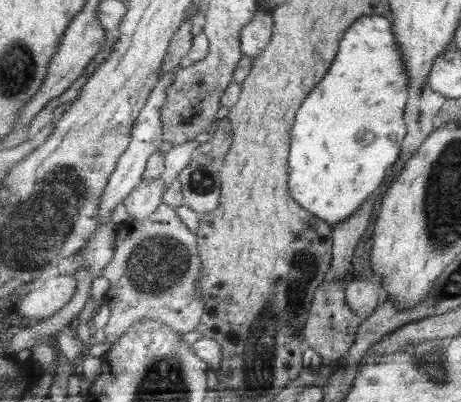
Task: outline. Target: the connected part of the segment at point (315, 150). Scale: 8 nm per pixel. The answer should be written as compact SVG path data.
M360 16L358 22L346 30L328 74L310 91L297 110L287 162L290 196L331 228L367 202L368 196L385 180L386 168L399 157L401 142L407 133L404 115L410 95L410 76L403 65L402 50L395 42L391 22L382 16Z

